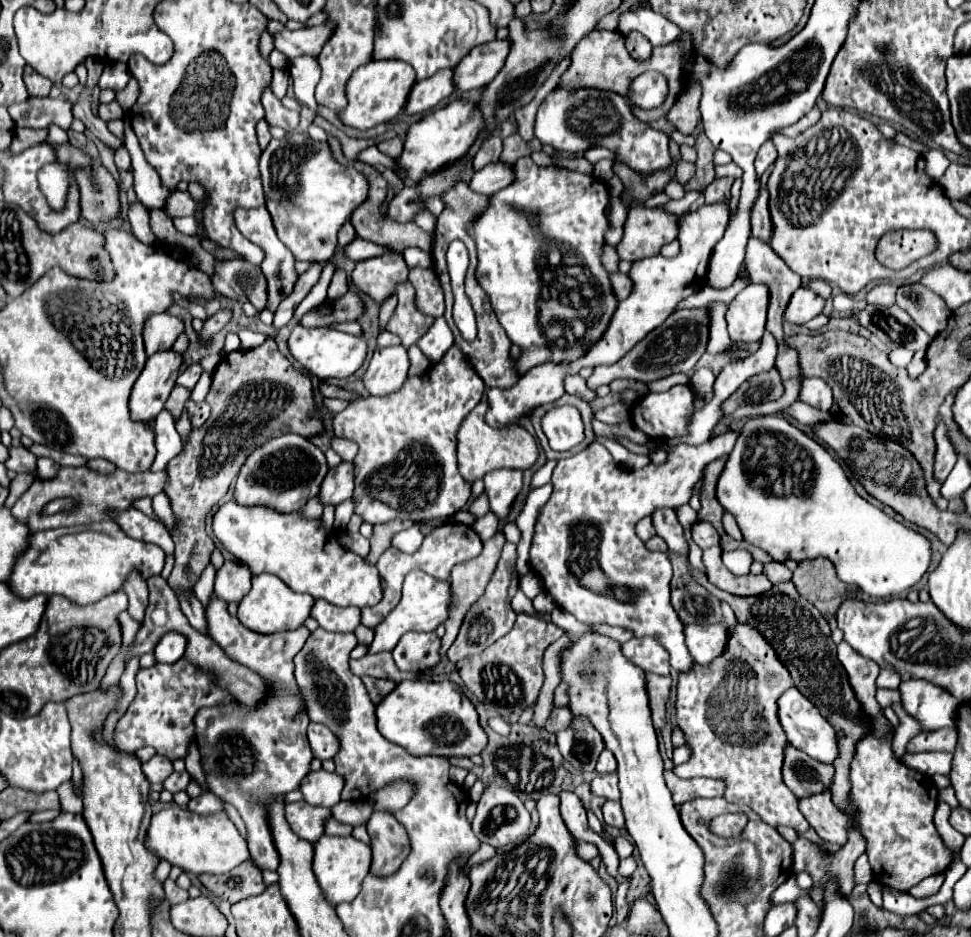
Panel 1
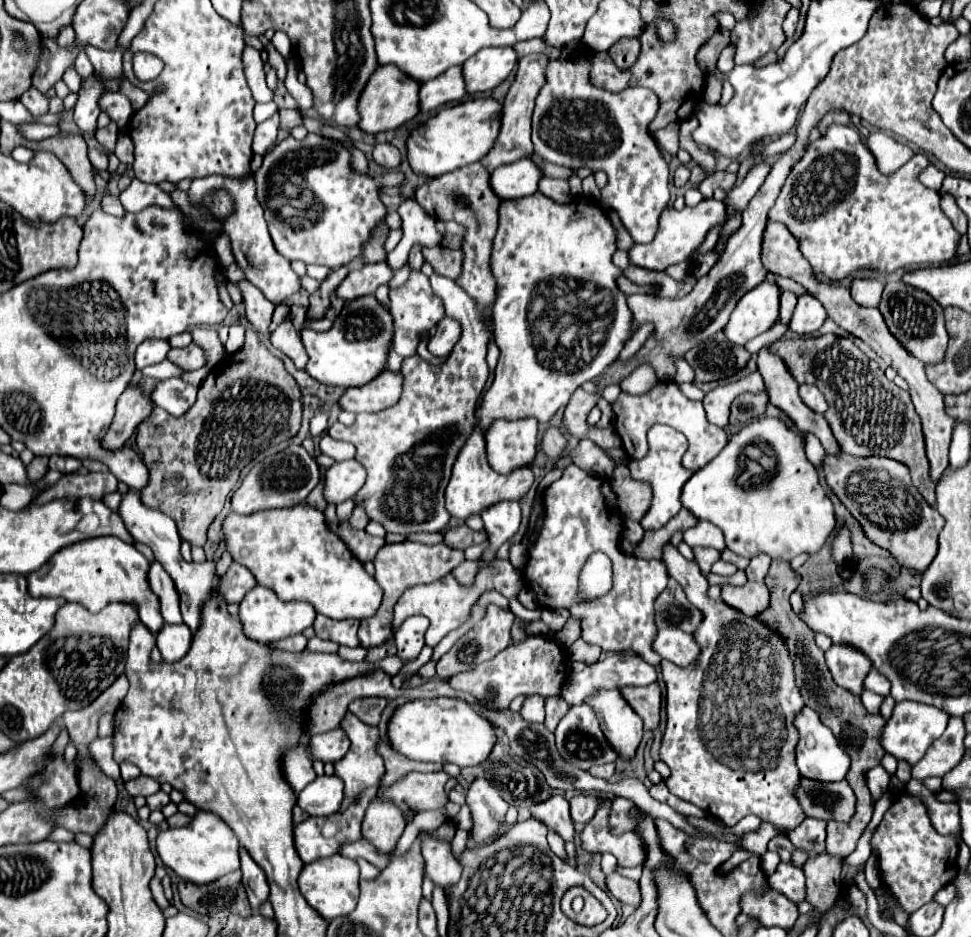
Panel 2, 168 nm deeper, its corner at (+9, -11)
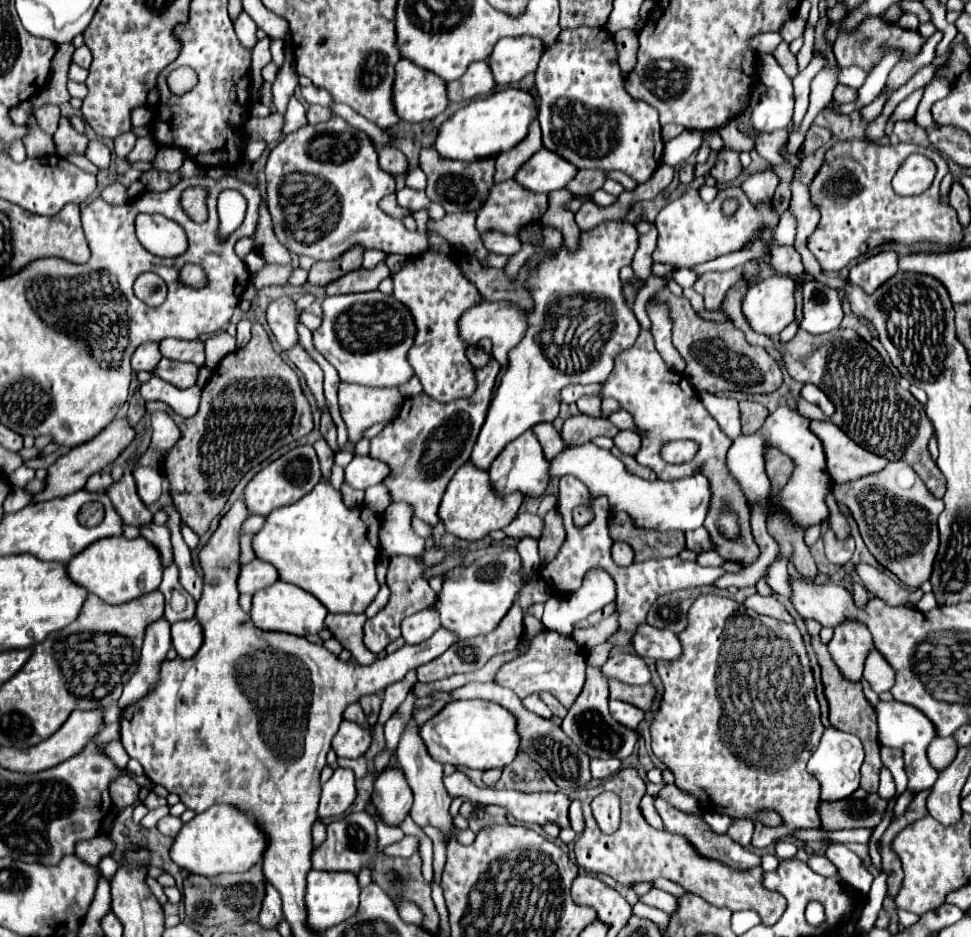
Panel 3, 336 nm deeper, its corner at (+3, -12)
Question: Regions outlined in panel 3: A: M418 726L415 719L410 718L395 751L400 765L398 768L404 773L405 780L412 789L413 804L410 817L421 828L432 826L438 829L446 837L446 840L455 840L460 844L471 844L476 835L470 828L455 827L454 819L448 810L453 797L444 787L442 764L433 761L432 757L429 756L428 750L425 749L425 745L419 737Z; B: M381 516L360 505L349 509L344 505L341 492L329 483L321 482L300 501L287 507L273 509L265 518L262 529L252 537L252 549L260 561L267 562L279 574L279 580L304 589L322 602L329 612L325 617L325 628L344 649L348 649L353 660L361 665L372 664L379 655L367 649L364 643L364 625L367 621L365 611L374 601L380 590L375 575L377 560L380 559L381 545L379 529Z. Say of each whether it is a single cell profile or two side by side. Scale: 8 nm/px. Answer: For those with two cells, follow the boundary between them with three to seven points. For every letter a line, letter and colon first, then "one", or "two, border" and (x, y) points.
A: one
B: two, border (329, 612), (346, 613), (363, 613)

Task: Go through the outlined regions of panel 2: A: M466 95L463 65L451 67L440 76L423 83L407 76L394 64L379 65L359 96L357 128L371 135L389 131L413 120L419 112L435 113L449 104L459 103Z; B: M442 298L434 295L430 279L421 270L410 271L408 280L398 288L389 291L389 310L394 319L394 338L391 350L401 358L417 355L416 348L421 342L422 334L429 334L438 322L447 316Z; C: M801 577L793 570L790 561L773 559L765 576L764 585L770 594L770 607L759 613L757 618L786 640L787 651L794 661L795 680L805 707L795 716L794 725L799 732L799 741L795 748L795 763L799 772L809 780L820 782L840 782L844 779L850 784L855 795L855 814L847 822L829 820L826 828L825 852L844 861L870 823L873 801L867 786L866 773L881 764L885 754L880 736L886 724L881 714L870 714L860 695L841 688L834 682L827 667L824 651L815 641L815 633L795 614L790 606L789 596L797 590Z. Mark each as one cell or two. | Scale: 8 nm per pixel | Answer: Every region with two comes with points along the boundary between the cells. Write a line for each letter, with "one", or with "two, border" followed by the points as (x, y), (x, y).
A: two, border (421, 83), (418, 89), (418, 107), (421, 111)
B: one
C: two, border (805, 707), (809, 706), (817, 714), (847, 752), (850, 765), (845, 774), (846, 778)

